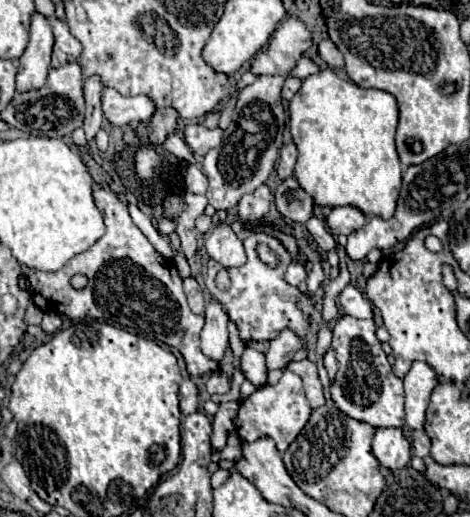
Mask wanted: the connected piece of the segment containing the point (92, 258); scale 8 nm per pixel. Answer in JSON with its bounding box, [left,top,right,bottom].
[28,188,219,376]

